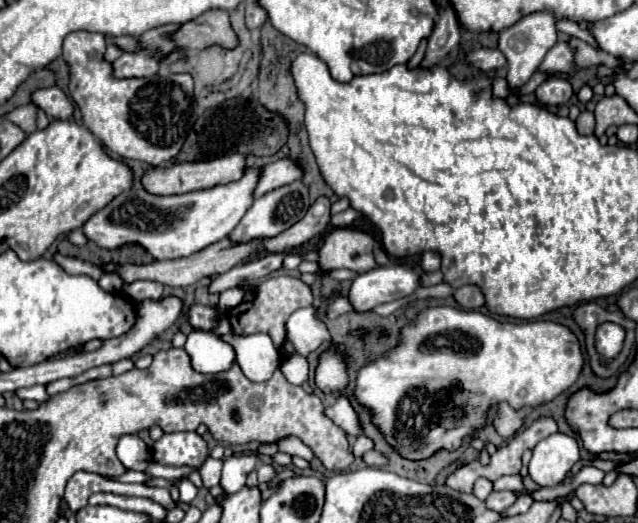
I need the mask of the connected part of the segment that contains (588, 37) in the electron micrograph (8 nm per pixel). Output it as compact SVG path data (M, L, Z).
M559 20L557 21L557 29L583 41L585 40L594 48L599 49L598 43L585 26L571 22L569 20Z

